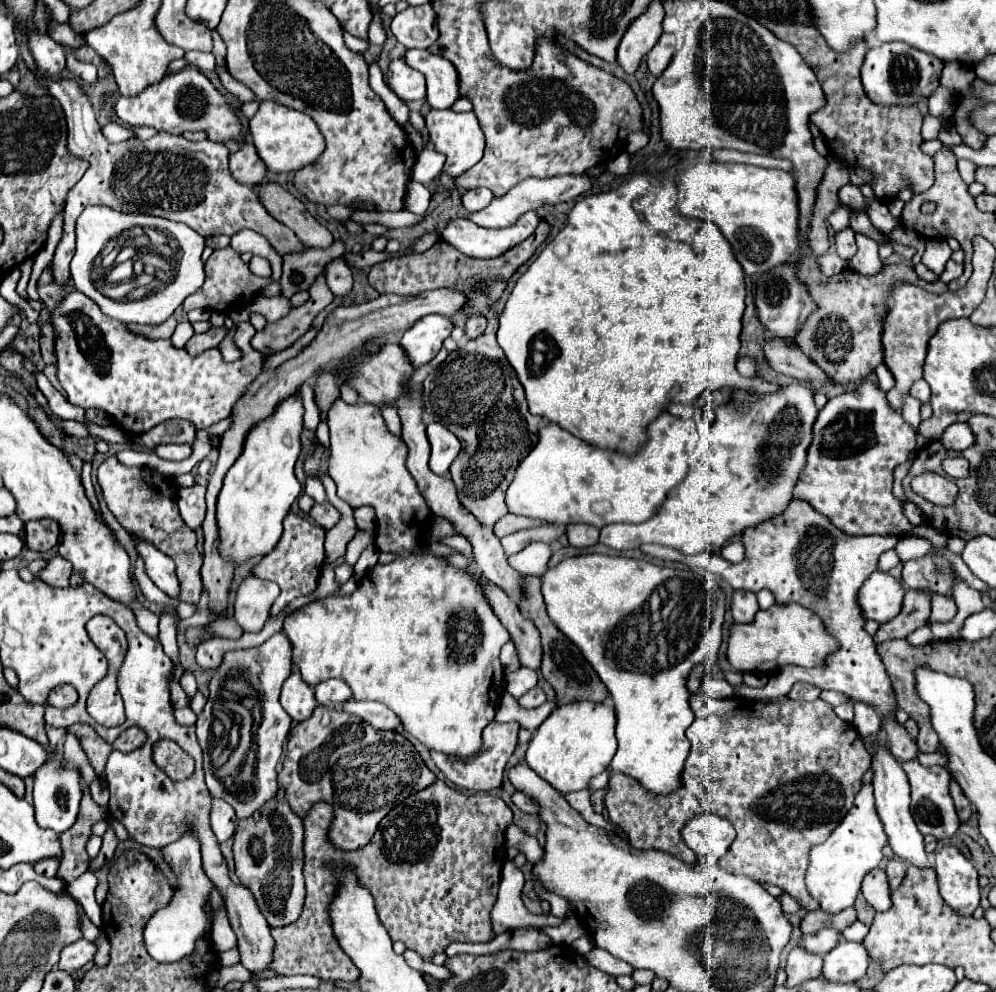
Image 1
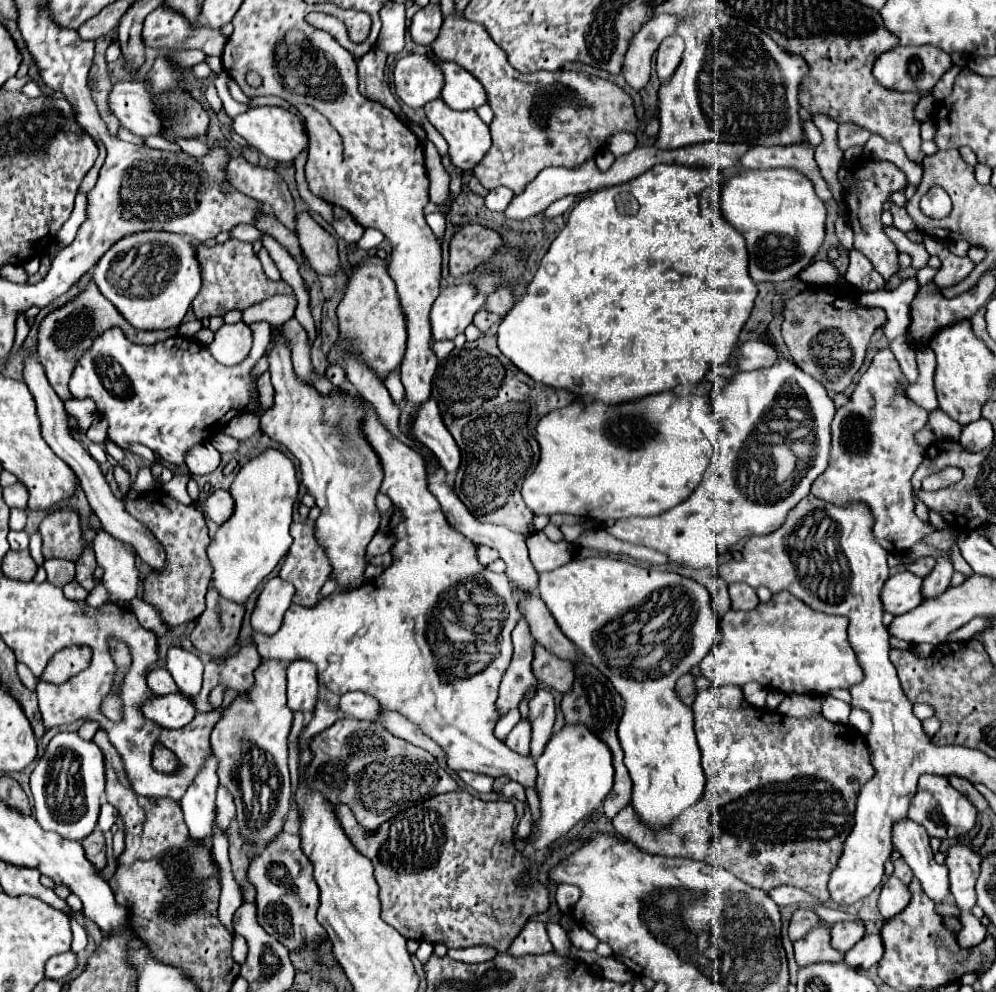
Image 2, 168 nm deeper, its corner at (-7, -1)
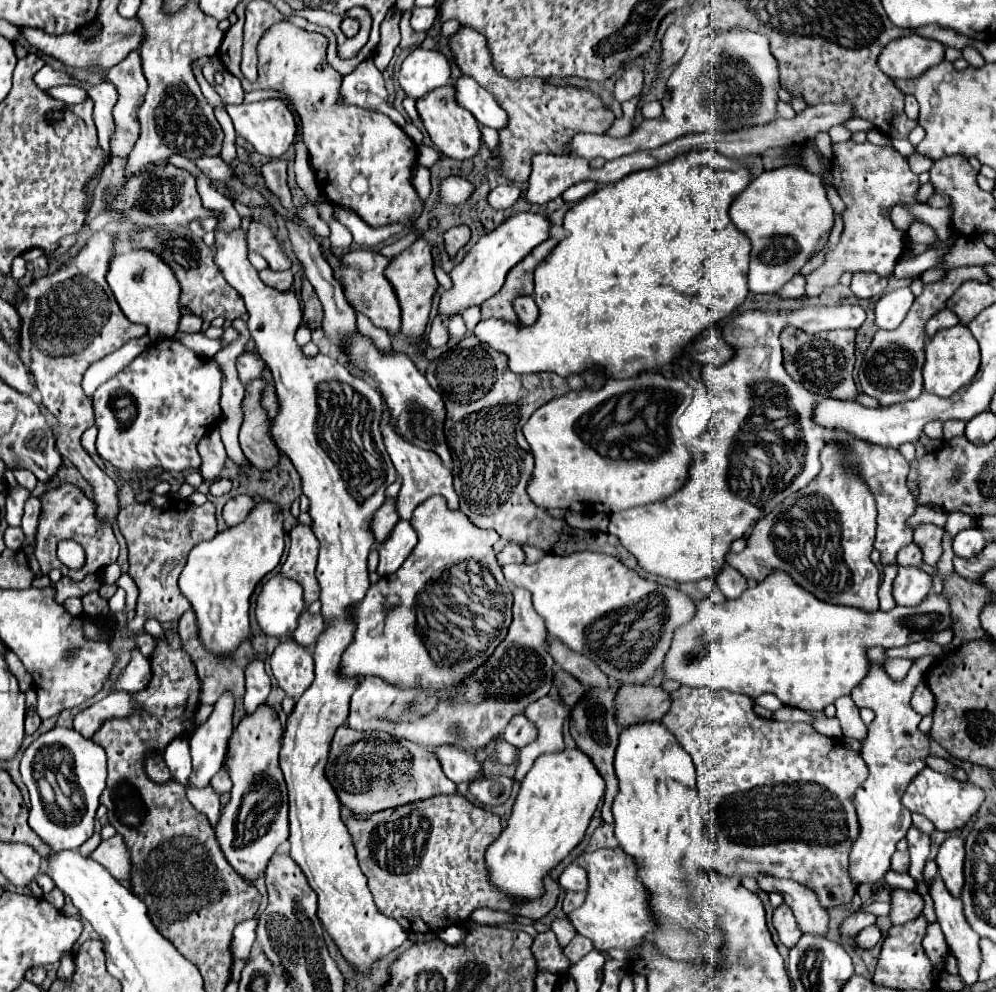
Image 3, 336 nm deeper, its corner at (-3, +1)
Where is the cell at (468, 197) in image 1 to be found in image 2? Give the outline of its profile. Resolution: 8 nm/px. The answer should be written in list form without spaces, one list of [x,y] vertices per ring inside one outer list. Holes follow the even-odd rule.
[[[498,187],[498,189],[494,189],[494,191],[490,191],[490,193],[486,195],[484,203],[486,203],[486,207],[488,207],[490,211],[504,211],[512,197],[514,197],[514,193],[512,193],[508,187]]]

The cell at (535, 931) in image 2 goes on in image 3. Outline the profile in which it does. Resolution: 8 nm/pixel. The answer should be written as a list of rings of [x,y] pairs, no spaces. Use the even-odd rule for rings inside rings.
[[[550,929],[546,933],[538,933],[538,937],[534,939],[534,945],[532,945],[532,953],[538,961],[538,969],[548,969],[558,975],[568,971],[568,959],[564,957],[564,953],[556,941],[556,935]]]

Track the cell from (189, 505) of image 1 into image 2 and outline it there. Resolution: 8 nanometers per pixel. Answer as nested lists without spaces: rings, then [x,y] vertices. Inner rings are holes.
[[[216,489],[216,491],[210,491],[204,501],[194,501],[194,507],[204,517],[210,517],[214,523],[222,525],[232,515],[234,503],[232,503],[232,497],[226,489]]]

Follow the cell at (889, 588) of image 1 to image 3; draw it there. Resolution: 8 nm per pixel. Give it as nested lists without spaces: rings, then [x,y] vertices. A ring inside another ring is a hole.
[[[900,567],[894,581],[894,599],[898,605],[918,605],[932,589],[932,577],[918,567]]]

